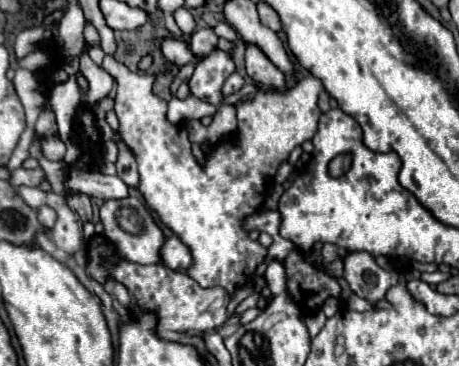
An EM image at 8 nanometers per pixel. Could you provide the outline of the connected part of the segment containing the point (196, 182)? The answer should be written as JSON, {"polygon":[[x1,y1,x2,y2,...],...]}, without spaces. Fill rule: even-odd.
{"polygon":[[111,55,103,57,101,67,117,83,117,95,115,95,115,113,119,119,117,133,129,145,129,149,133,149,135,159,139,159,139,187,137,189,141,191,145,203,159,215,161,223,169,227,189,247,193,265,187,269,187,275,203,287,223,287,229,295,233,295,237,289,249,283,249,279,255,273,255,267,267,255,267,249,263,245,249,239,247,231,243,231,241,227,241,221,243,217,251,215,263,205,267,189,271,187,279,165,287,161,289,153,297,145,301,145,303,141,311,139,317,133,317,123,321,117,321,111,317,107,317,97,323,89,323,83,317,77,307,75,285,91,261,89,251,101,239,103,237,105,239,143,229,139,229,149,213,149,213,153,207,157,205,167,199,167,191,153,187,129,171,125,165,117,167,101,151,93,151,83,149,83,151,77,129,71,125,65,121,65]]}

